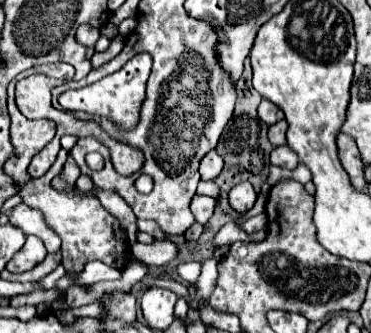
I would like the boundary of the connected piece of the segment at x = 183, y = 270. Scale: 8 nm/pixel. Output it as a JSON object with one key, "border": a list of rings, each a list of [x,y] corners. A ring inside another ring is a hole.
{"border":[[[193,261],[193,263],[179,263],[177,265],[179,279],[185,281],[185,283],[189,283],[189,285],[197,281],[199,273],[201,273],[201,263],[197,263],[197,261]]]}

